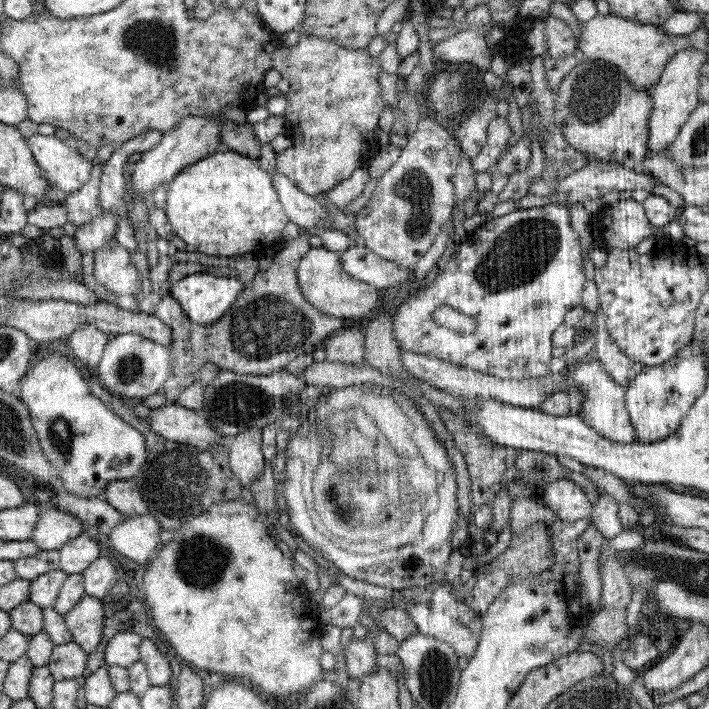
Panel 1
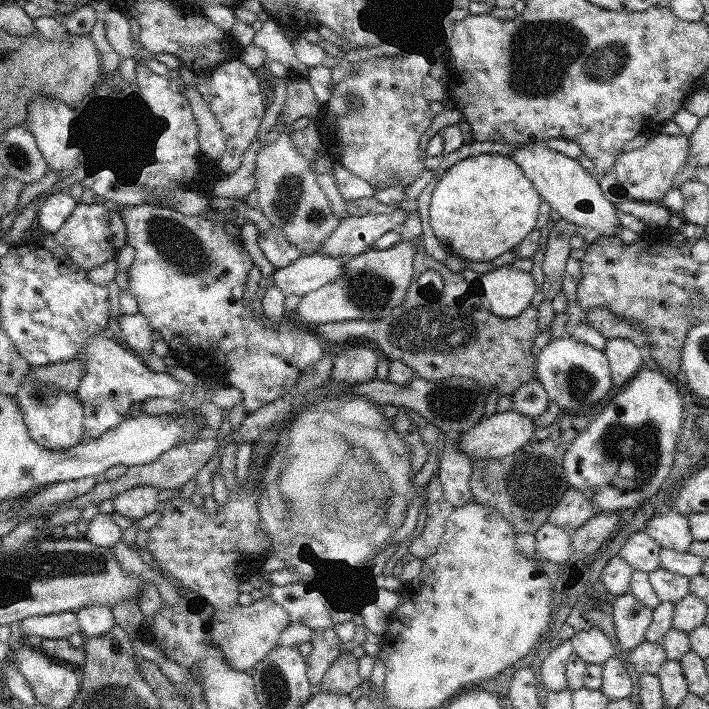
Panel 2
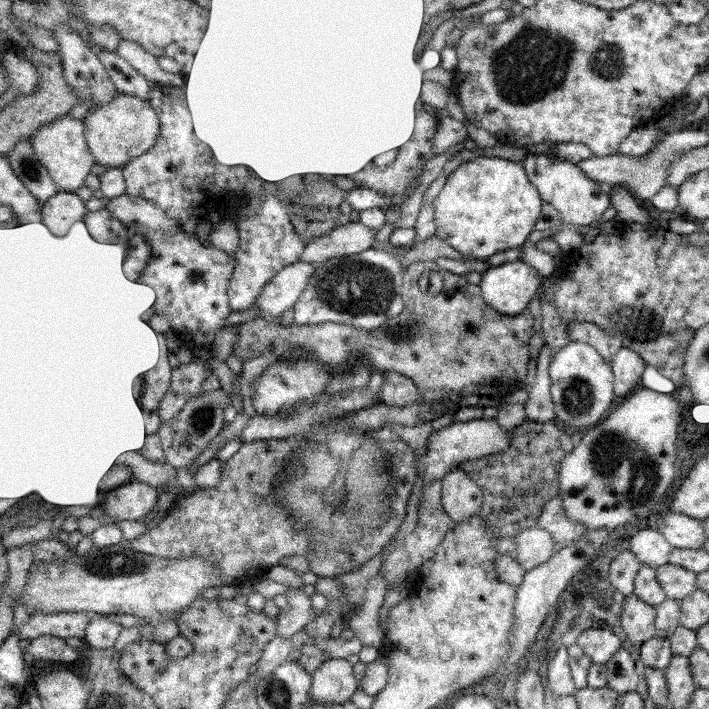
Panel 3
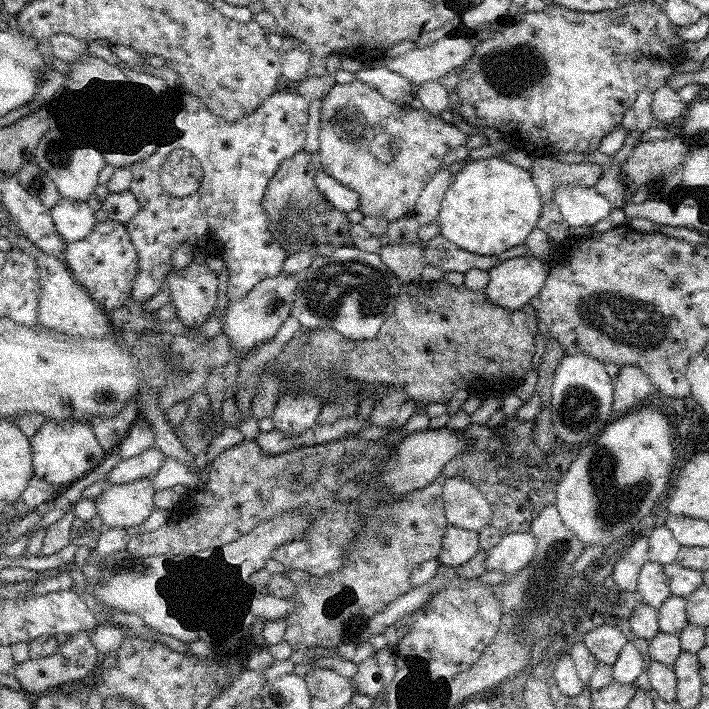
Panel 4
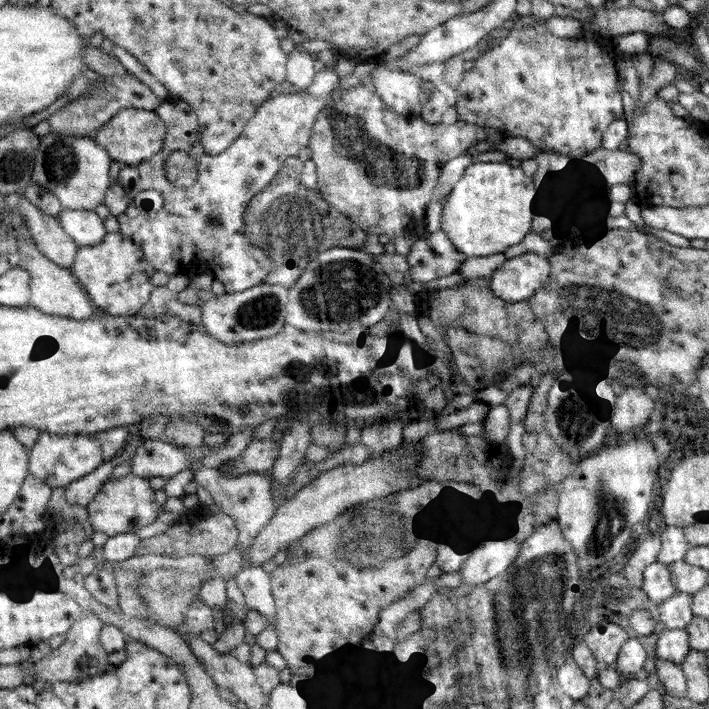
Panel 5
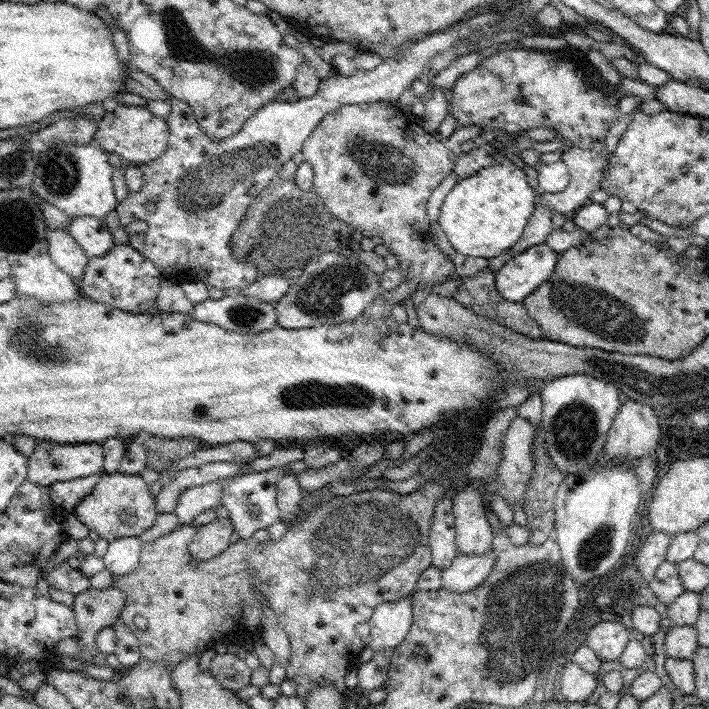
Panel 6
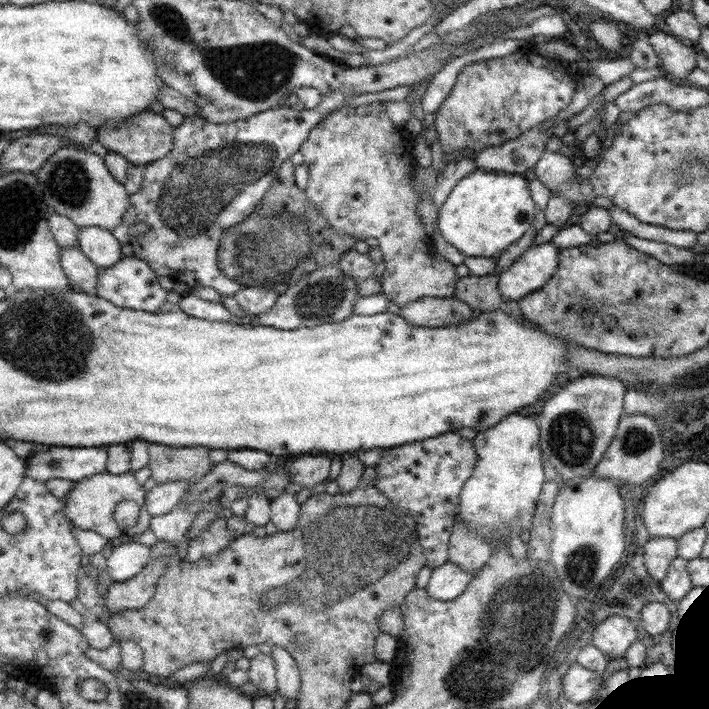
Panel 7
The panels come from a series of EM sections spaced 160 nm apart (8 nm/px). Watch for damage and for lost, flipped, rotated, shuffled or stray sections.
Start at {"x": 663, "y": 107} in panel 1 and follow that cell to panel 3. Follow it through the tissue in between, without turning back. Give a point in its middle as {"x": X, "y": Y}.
{"x": 62, "y": 146}

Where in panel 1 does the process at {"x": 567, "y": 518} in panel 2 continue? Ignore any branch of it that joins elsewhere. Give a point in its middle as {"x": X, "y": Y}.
{"x": 123, "y": 495}

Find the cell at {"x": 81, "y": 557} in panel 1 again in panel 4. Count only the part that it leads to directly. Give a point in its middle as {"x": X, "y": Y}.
{"x": 663, "y": 549}

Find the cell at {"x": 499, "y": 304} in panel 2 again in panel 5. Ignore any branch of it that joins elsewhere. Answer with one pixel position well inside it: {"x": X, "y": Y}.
{"x": 517, "y": 278}

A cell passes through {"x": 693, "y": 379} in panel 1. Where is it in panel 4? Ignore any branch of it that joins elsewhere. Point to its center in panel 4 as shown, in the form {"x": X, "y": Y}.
{"x": 64, "y": 451}

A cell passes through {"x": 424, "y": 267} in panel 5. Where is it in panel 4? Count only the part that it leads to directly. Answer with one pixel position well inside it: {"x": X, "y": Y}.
{"x": 439, "y": 252}

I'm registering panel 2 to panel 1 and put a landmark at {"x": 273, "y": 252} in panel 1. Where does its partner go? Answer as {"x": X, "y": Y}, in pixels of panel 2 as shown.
{"x": 435, "y": 252}

